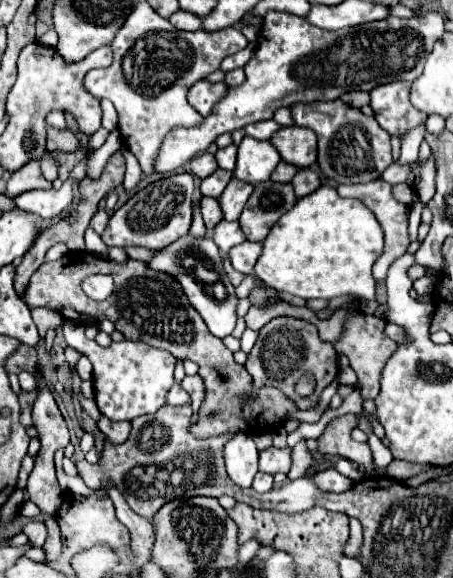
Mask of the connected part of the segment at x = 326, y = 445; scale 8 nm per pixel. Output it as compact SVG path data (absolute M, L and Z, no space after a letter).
M343 415L327 425L323 435L319 437L319 451L325 455L345 457L365 469L369 477L375 475L377 467L367 443L357 443L351 439L351 429L357 425L355 415Z

